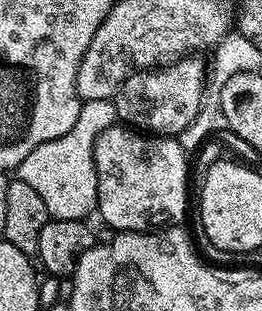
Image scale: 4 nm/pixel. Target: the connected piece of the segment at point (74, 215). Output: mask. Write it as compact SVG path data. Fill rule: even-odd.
M111 99L86 101L77 113L77 122L65 137L45 141L21 161L17 178L25 181L45 201L48 216L53 219L86 220L99 201L99 174L95 168L95 138L107 127L116 126L115 105Z

